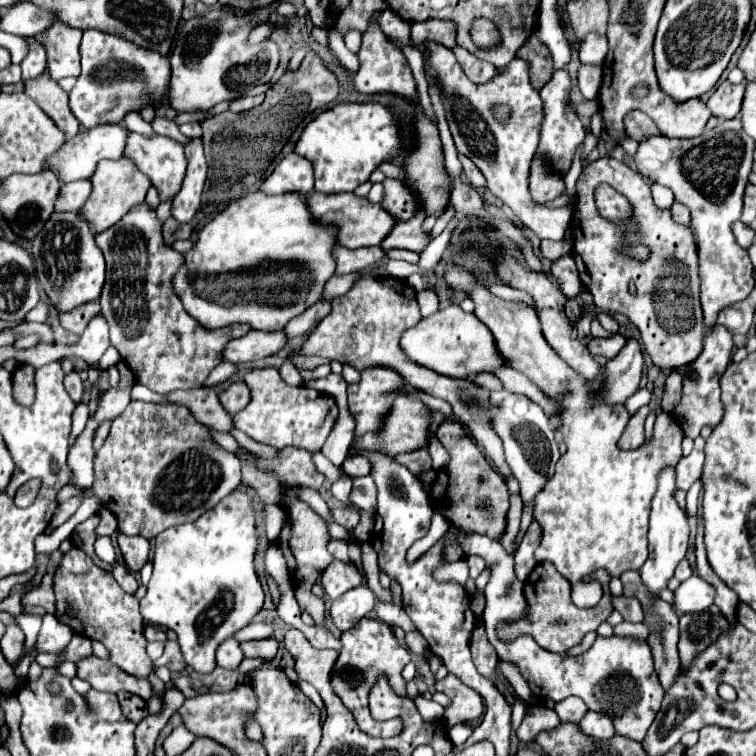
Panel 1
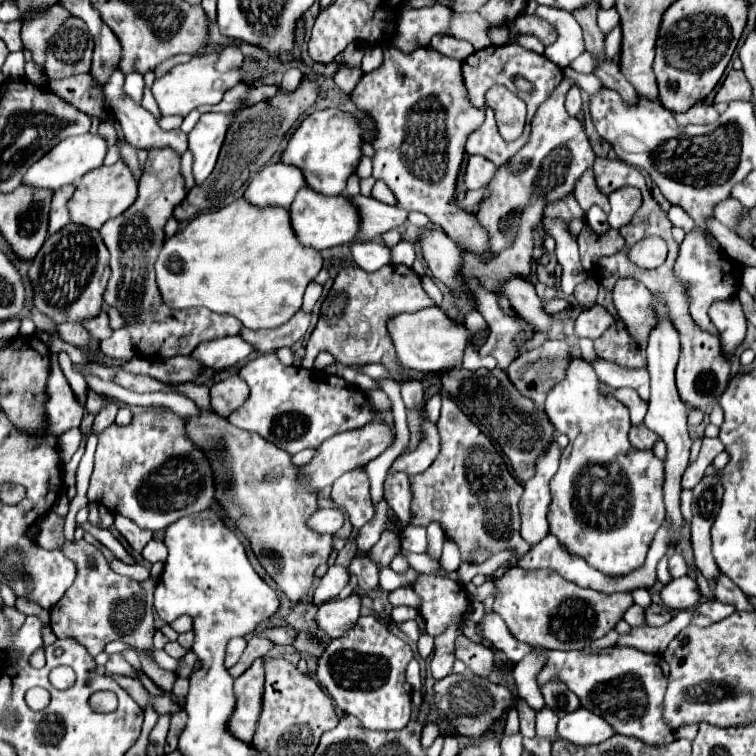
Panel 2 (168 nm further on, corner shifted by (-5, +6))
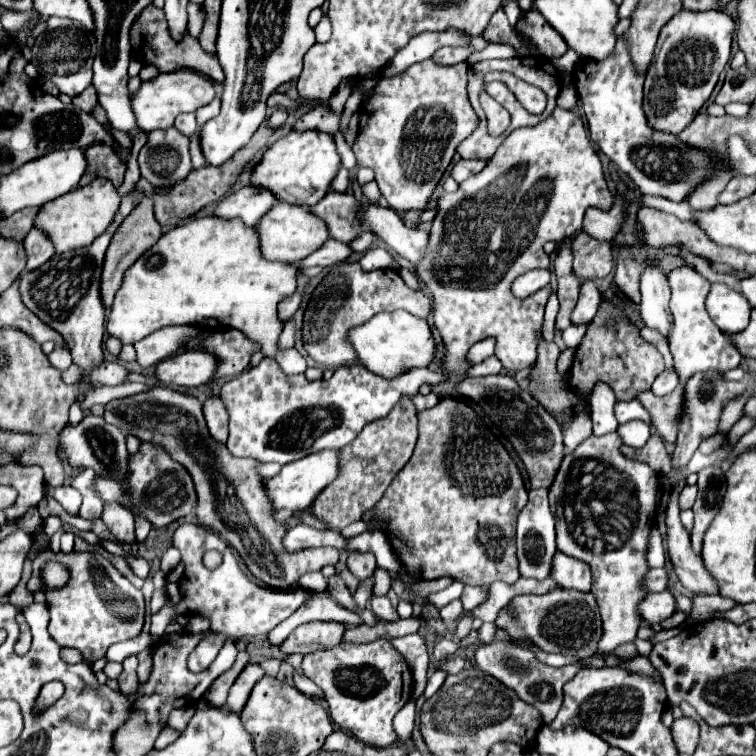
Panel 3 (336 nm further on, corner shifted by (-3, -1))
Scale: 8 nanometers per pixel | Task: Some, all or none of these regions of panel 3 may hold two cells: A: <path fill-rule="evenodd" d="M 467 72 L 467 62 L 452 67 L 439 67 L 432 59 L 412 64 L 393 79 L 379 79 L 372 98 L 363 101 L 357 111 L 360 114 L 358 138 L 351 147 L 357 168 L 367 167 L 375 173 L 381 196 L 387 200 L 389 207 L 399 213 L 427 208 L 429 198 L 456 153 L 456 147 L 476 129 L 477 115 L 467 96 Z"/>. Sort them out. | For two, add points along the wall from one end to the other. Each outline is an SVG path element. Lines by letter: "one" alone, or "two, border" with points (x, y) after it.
A: one

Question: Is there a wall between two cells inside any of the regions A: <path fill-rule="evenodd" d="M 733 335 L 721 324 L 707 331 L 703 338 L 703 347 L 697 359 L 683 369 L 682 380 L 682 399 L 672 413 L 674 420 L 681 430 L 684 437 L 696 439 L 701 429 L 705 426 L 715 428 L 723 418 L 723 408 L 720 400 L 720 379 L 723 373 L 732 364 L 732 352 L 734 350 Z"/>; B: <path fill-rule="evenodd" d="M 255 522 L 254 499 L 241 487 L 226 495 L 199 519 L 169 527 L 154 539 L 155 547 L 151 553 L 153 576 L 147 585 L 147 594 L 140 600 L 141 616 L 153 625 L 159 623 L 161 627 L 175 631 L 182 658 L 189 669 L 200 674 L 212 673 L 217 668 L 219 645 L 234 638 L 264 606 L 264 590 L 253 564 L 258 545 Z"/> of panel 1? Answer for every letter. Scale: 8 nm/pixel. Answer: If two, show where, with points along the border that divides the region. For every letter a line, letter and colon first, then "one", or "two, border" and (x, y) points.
A: one
B: one

